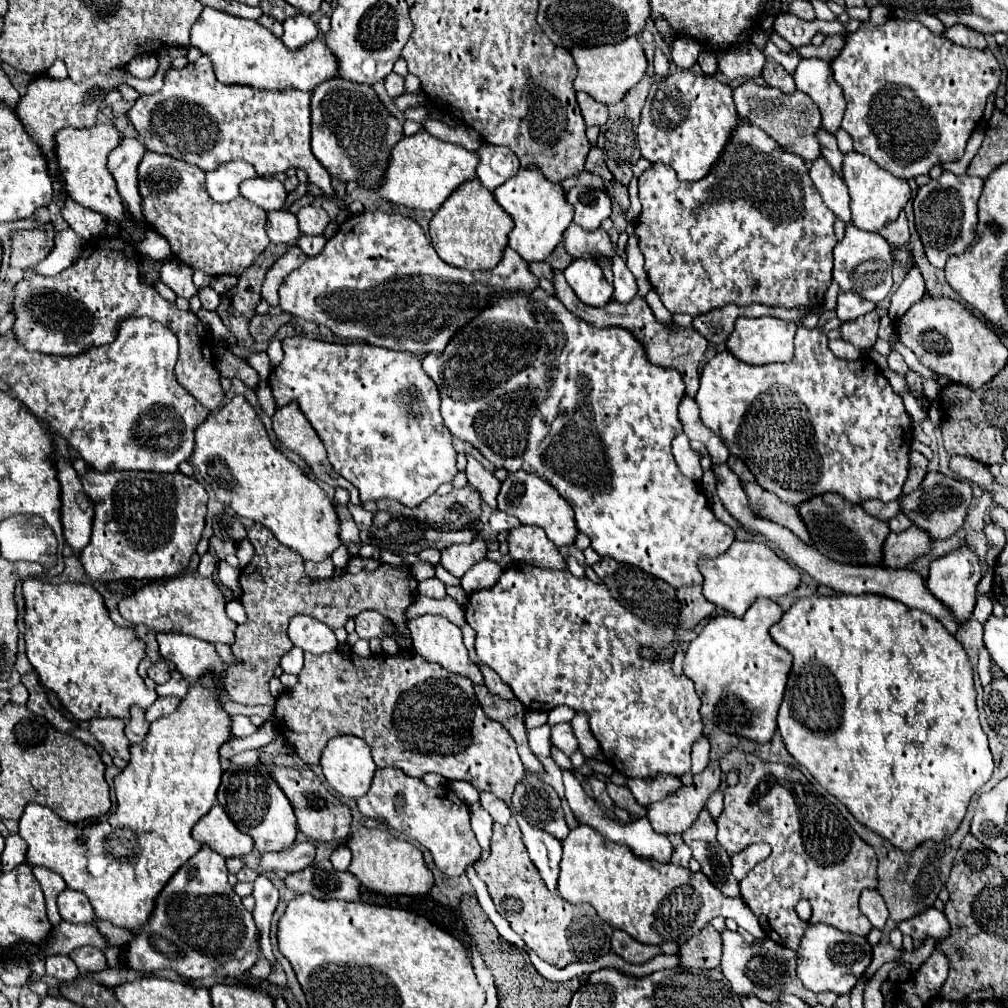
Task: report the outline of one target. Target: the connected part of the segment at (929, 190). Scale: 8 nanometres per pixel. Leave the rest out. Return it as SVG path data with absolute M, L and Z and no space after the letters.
M944 172L938 180L930 180L926 186L918 188L914 198L914 218L916 230L924 244L924 252L930 264L938 270L944 270L946 260L950 254L964 254L966 248L976 238L976 224L978 224L978 208L976 202L982 192L982 178L974 176L956 176Z

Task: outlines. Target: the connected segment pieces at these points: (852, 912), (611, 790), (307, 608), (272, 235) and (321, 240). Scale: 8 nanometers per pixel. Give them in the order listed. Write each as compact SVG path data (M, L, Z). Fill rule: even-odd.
M740 750L728 752L720 760L722 770L738 770L740 782L724 790L724 812L716 820L718 842L730 852L766 842L772 854L756 864L740 882L740 896L752 914L758 918L766 936L786 948L798 950L802 936L810 924L824 922L848 934L866 936L872 930L868 918L858 910L858 898L864 888L876 888L878 858L798 768L786 764L766 764L752 754ZM808 900L812 918L802 920L796 914L796 904Z
M608 782L606 788L608 788L608 794L610 794L610 798L614 800L614 804L616 804L618 808L628 810L632 818L644 818L644 816L646 816L648 810L636 802L636 798L632 796L632 792L630 792L626 786L616 786L616 784L610 784L610 782Z
M254 524L248 532L248 540L252 542L256 554L240 574L240 600L246 608L248 620L236 628L236 642L232 644L236 662L226 666L226 688L230 700L248 706L272 704L268 682L272 680L274 670L280 666L280 658L292 650L286 628L290 618L296 614L318 618L320 622L336 630L344 628L348 618L356 618L364 610L376 610L382 616L394 620L394 624L400 624L398 628L402 628L402 634L408 636L404 610L418 596L418 582L412 576L410 568L394 568L382 564L374 572L344 572L326 580L314 580L304 572L302 556L278 544L278 540L274 540L272 532L266 526Z
M276 210L276 212L268 212L266 218L266 232L268 238L274 244L288 244L292 242L300 230L298 230L298 220L292 212L288 210Z
M302 236L298 242L298 248L302 248L302 252L306 252L306 256L316 256L326 244L326 238L320 236Z

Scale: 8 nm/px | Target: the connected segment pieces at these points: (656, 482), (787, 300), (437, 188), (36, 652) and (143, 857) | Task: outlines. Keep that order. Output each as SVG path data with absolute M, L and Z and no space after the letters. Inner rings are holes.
M536 288L532 292L498 292L488 308L484 308L470 324L460 328L450 342L446 344L444 352L428 352L422 358L424 372L434 380L434 384L440 390L442 398L442 418L450 434L462 442L472 444L486 460L494 464L494 468L504 468L508 472L526 470L532 474L538 474L540 478L548 480L552 486L558 488L560 496L572 506L576 526L582 534L586 534L592 542L592 548L600 556L610 556L618 562L626 562L630 566L638 566L640 570L668 582L674 588L686 586L686 584L700 584L702 574L698 572L698 560L702 556L716 558L722 552L728 550L728 546L734 542L734 530L726 524L722 524L710 510L706 496L702 494L700 486L692 482L690 478L684 478L684 474L678 470L674 456L672 456L672 440L682 432L682 424L678 418L678 406L684 398L684 384L682 376L676 368L662 368L648 360L644 344L626 328L620 326L606 326L596 328L594 324L588 324L580 318L576 318L572 312L568 312L562 302L556 296L550 296L542 288ZM552 424L562 424L562 438L550 440L550 428Z
M738 118L736 128L732 130L732 136L722 152L722 156L716 160L708 176L704 176L698 182L682 182L678 180L676 172L666 164L652 164L640 178L640 202L642 202L642 214L638 216L634 224L634 234L638 238L638 248L646 258L646 274L650 278L652 288L658 292L662 304L668 308L670 314L690 314L692 318L700 314L708 314L716 308L722 308L726 304L736 306L748 306L748 304L764 304L764 306L778 306L778 308L820 308L824 292L828 290L832 282L832 250L836 246L834 236L834 220L836 216L826 208L820 192L814 188L810 180L810 170L804 164L804 160L798 154L786 152L778 142L770 140L766 132L762 132L758 126L750 124L750 120Z
M426 130L416 132L414 136L404 136L390 152L390 162L384 170L382 184L374 192L388 200L402 204L412 210L438 210L444 200L466 180L476 178L478 158L462 146L438 140Z
M24 584L22 586L26 604L26 656L38 674L40 682L58 694L60 702L76 720L90 718L122 718L128 720L132 704L148 708L156 700L156 692L148 690L144 680L138 676L138 664L144 658L144 642L136 632L116 626L106 610L104 598L88 584Z
M218 680L192 684L178 710L152 722L146 740L138 746L130 746L130 760L114 778L118 806L108 820L80 828L62 820L48 806L34 802L26 804L18 830L20 838L28 844L26 864L44 866L60 874L70 890L84 892L98 920L110 920L124 930L142 928L152 916L156 898L168 880L202 846L192 838L192 828L216 802L216 790L222 776L218 748L230 738L230 716L220 708L218 698Z

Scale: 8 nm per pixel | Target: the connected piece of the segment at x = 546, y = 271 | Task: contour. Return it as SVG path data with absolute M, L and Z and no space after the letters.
M530 262L528 270L536 276L536 278L548 278L550 280L550 266L546 262Z

